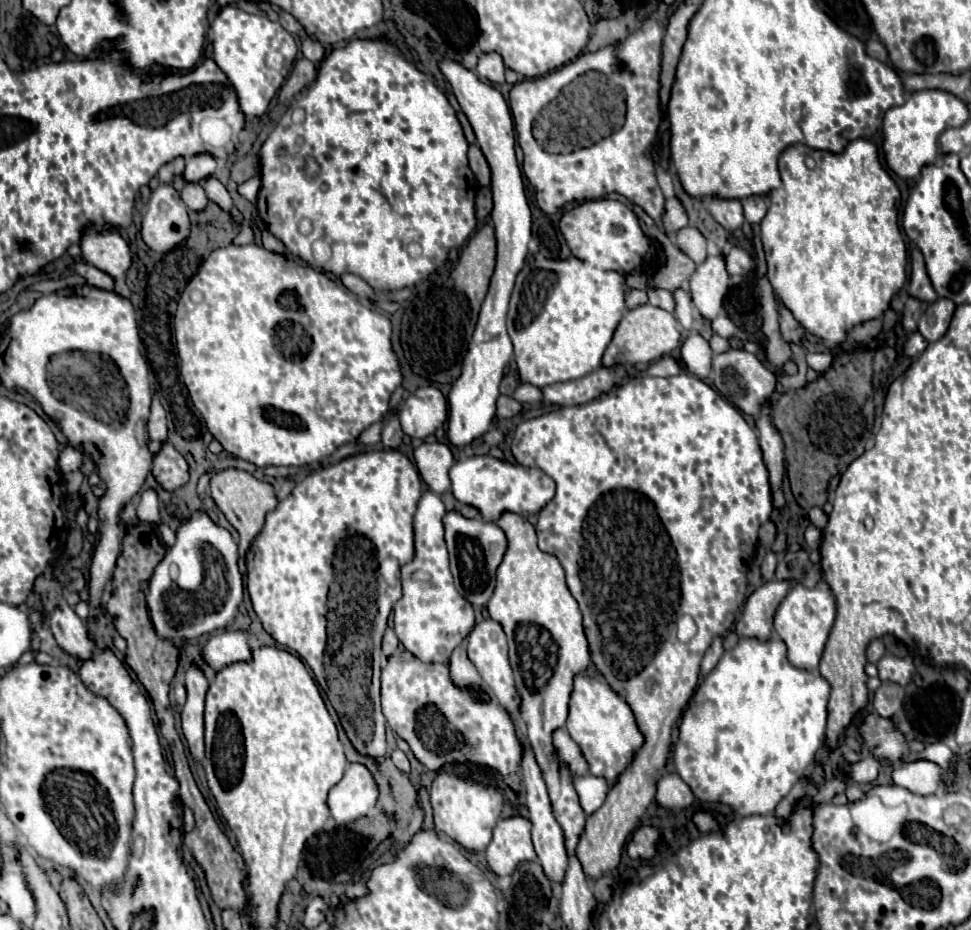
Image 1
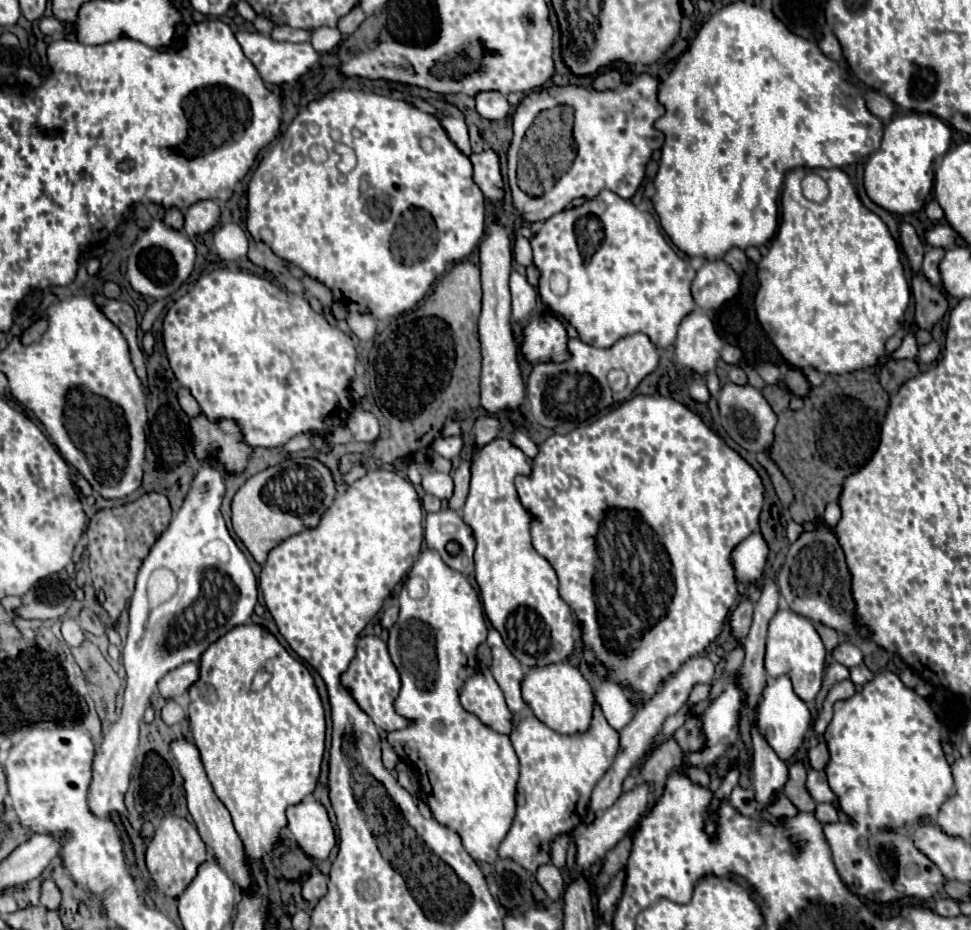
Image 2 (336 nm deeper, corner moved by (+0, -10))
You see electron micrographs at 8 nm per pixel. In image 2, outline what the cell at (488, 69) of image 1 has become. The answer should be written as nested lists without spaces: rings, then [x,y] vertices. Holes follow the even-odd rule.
[[[486,91],[486,93],[478,93],[476,95],[476,111],[490,121],[500,121],[508,115],[510,105],[506,101],[506,97],[498,91]]]

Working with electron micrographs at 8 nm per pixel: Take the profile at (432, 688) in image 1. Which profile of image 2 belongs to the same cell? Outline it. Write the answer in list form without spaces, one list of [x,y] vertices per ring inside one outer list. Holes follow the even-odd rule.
[[[364,635],[358,639],[356,657],[352,659],[348,671],[344,671],[344,675],[340,677],[340,685],[346,691],[350,691],[358,707],[374,721],[378,729],[384,729],[386,733],[390,733],[408,725],[408,721],[394,711],[394,699],[398,697],[398,691],[400,691],[400,675],[394,663],[390,661],[386,643],[378,635]]]

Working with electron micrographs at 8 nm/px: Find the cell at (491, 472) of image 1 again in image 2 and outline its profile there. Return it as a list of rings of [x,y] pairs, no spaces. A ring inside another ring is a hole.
[[[426,471],[422,473],[422,487],[426,493],[438,497],[438,499],[450,499],[454,483],[448,473],[438,473],[438,471]]]

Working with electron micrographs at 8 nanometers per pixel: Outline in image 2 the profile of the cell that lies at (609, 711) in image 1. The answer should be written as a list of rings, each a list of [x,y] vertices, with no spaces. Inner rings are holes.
[[[560,661],[550,663],[548,667],[528,667],[524,679],[520,681],[520,687],[522,699],[532,709],[532,713],[556,733],[570,735],[576,731],[586,731],[590,727],[594,705],[592,685],[582,677],[582,673],[574,665]]]

